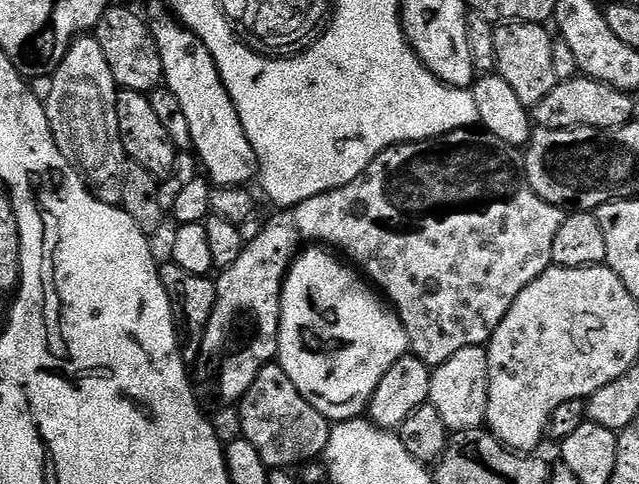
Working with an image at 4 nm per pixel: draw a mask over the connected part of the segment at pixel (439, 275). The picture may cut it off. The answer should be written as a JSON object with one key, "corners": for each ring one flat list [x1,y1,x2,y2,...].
{"corners":[[476,129,451,131,449,135,442,135,439,139,429,139,423,143,399,143,397,147,387,147,379,157,370,161,368,168,358,177,354,177,354,181,350,181,350,185,344,185,342,189,312,197,310,201,304,201,297,207,281,210,276,213,280,215,274,216,268,224,265,222,255,238,247,242,242,257,238,257,238,261,234,261,234,265,223,268,215,276,214,313,210,313,210,321,206,325,202,337,202,349,194,364,194,390,196,401,201,408,235,408,244,398,246,389,250,389,250,385,254,385,254,377,258,377,260,370,277,358,280,294,284,288,284,277,292,268,292,262,300,254,302,245,327,245,332,249,341,247,349,255,347,258,366,276,367,282,390,304,406,329,411,354,419,357,429,369,434,369,438,365,450,361,450,357,454,357,454,353,458,353,461,349,484,347,506,317,510,305,514,305,518,293,522,293,522,289,526,289,526,285,533,283,546,268,553,266,554,236,558,234,558,229,565,217,565,212,561,208,550,205,545,199,539,199,532,192,532,188,522,178,517,164,515,167,511,157,507,154,511,155,503,143,499,143,492,135,481,133]]}

